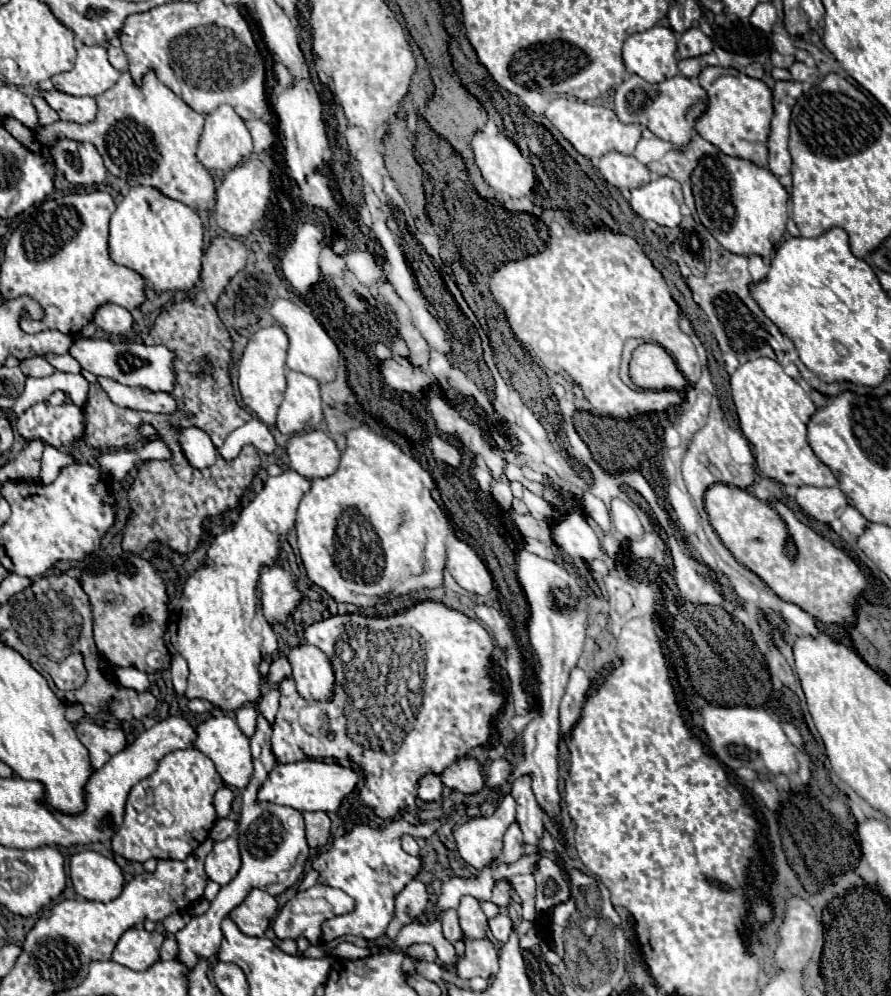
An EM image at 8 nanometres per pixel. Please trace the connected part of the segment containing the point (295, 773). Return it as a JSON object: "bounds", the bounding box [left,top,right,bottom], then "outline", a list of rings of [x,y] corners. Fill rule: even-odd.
{"bounds":[258,761,358,811],"outline":[[[298,761],[288,765],[276,765],[268,775],[266,783],[258,793],[258,801],[270,801],[278,805],[288,805],[298,811],[338,811],[344,797],[352,793],[358,785],[358,773],[350,767],[342,767],[338,763],[322,763],[322,761]]]}

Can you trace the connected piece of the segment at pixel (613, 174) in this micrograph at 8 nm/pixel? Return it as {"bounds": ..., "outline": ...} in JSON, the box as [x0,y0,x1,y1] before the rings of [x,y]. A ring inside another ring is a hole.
{"bounds":[598,151,650,189],"outline":[[[608,151],[602,155],[598,161],[598,171],[618,189],[636,189],[638,185],[646,185],[646,181],[650,181],[650,171],[644,163],[618,151]]]}

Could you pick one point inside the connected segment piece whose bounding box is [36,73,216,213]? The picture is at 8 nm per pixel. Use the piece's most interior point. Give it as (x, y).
(145, 135)

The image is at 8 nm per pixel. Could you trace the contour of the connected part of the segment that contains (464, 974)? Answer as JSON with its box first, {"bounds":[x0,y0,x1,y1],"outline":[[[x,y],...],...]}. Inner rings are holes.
{"bounds":[458,935,498,979],"outline":[[[464,935],[462,941],[466,945],[466,953],[458,965],[458,975],[462,979],[472,979],[476,975],[486,979],[494,977],[494,973],[498,973],[498,951],[494,943],[488,937],[468,939]]]}

